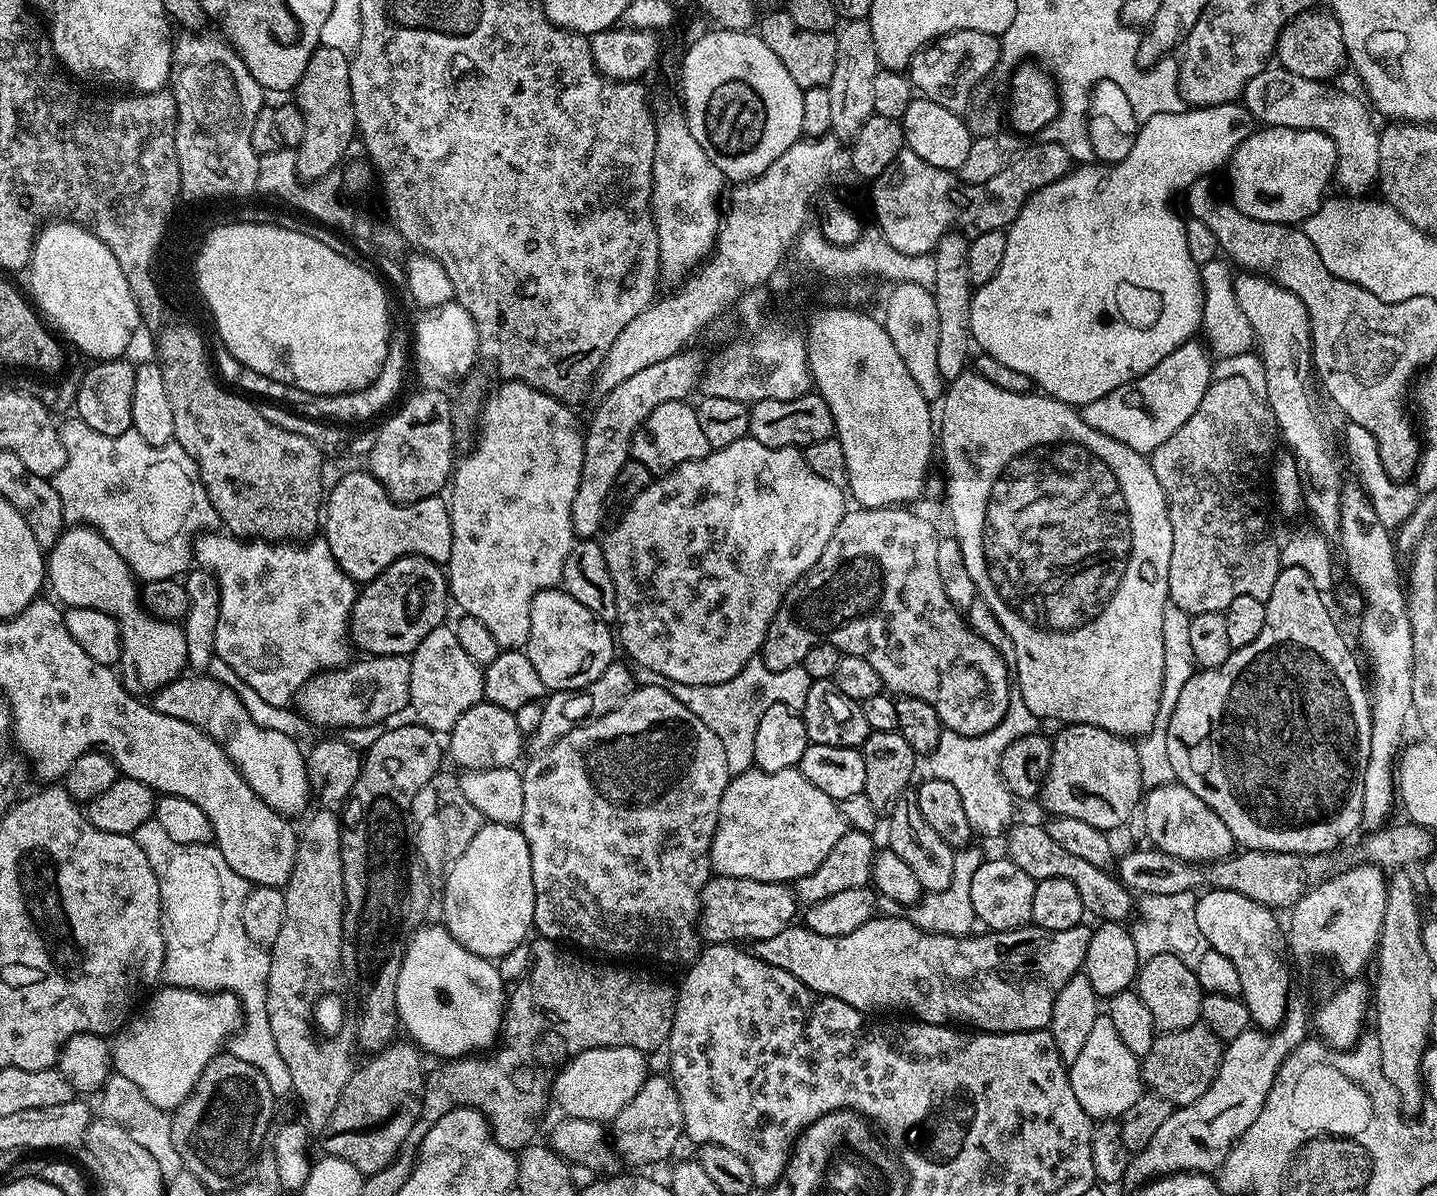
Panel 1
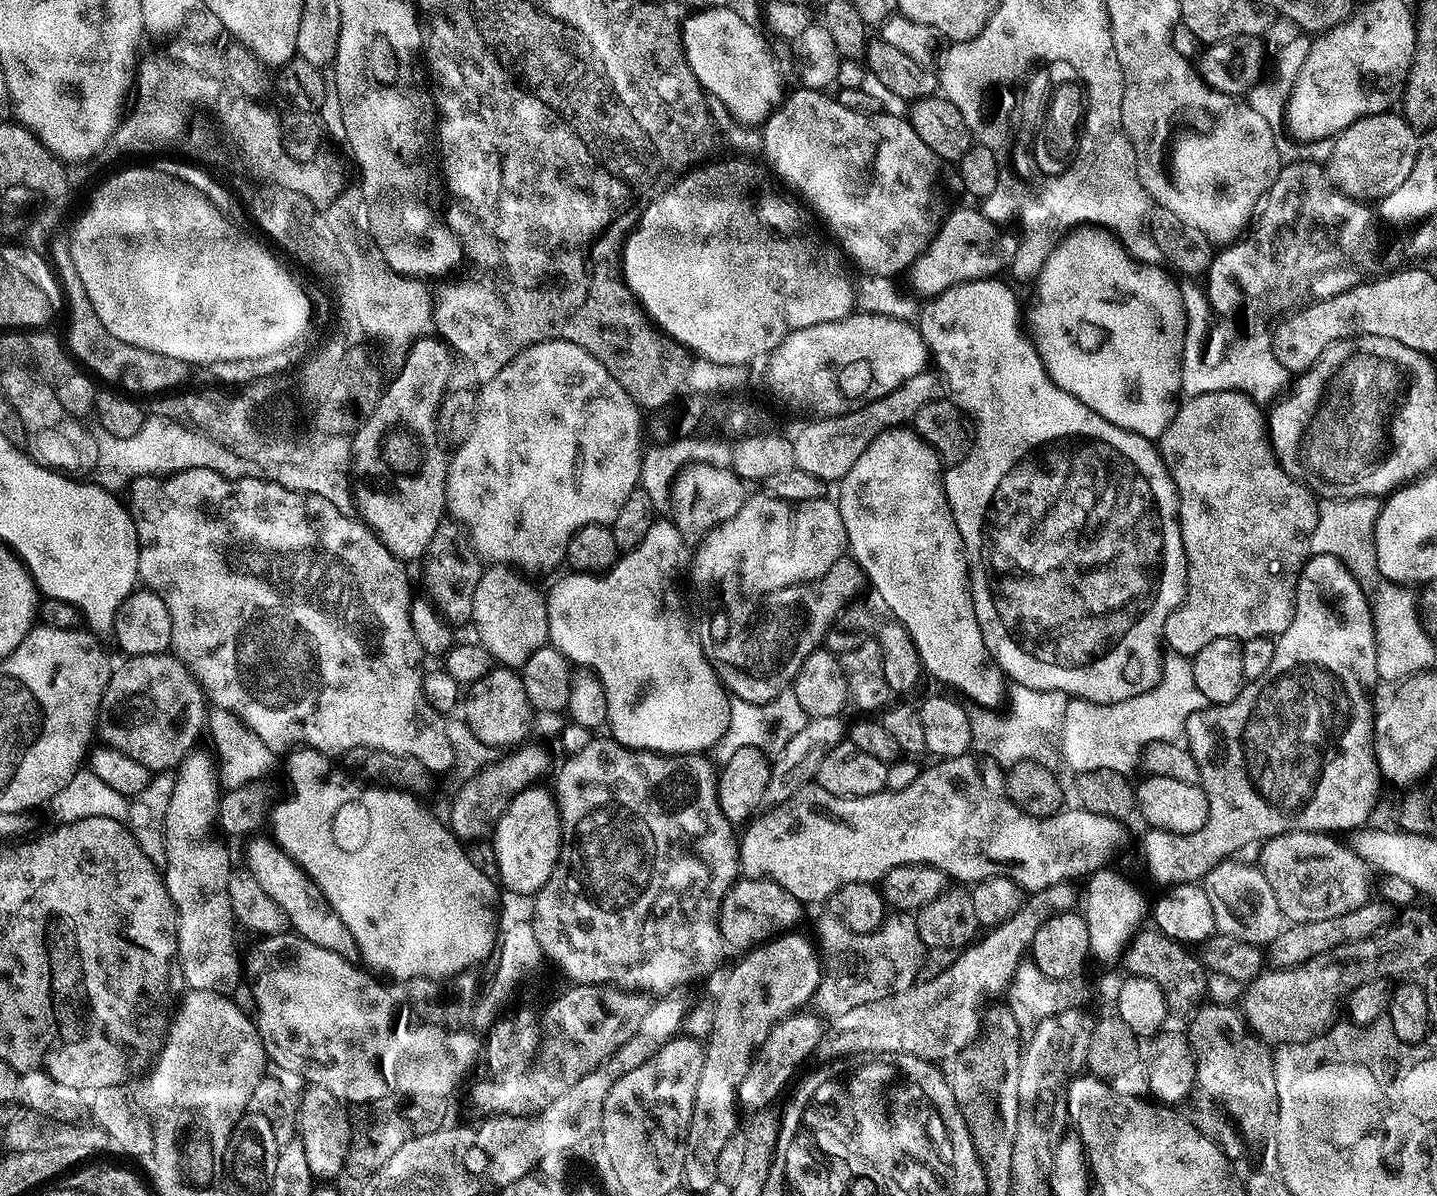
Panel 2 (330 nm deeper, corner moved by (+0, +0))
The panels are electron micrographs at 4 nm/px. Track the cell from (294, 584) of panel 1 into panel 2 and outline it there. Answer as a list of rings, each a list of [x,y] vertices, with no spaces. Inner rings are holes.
[[[191,468],[163,478],[139,476],[131,481],[130,488],[132,493],[128,500],[126,496],[126,504],[138,534],[139,579],[147,591],[158,594],[158,598],[166,602],[172,627],[171,651],[192,673],[205,697],[215,707],[230,710],[244,725],[254,730],[262,742],[266,742],[271,752],[277,754],[287,754],[303,746],[329,758],[340,758],[355,748],[373,748],[395,756],[413,756],[433,774],[446,771],[455,762],[456,748],[444,733],[441,713],[434,711],[430,702],[424,700],[420,682],[422,653],[410,622],[414,593],[408,585],[408,572],[404,569],[407,567],[390,554],[390,550],[386,550],[371,528],[359,519],[342,514],[338,507],[318,494],[293,492],[271,480],[255,476],[228,480],[214,470]]]

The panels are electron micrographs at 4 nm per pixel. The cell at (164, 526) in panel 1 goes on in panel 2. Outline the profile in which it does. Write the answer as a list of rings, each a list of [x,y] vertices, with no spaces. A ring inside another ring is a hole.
[[[159,414],[149,415],[142,430],[138,430],[138,434],[130,434],[130,438],[114,438],[114,434],[102,427],[97,427],[94,435],[98,446],[99,467],[105,468],[112,476],[125,476],[125,481],[128,482],[137,480],[139,476],[163,478],[191,468],[214,470],[228,480],[261,475],[259,466],[249,457],[234,454],[226,446],[211,440],[209,436],[203,436],[201,432],[194,432],[191,428],[184,428],[178,422],[167,420]]]

